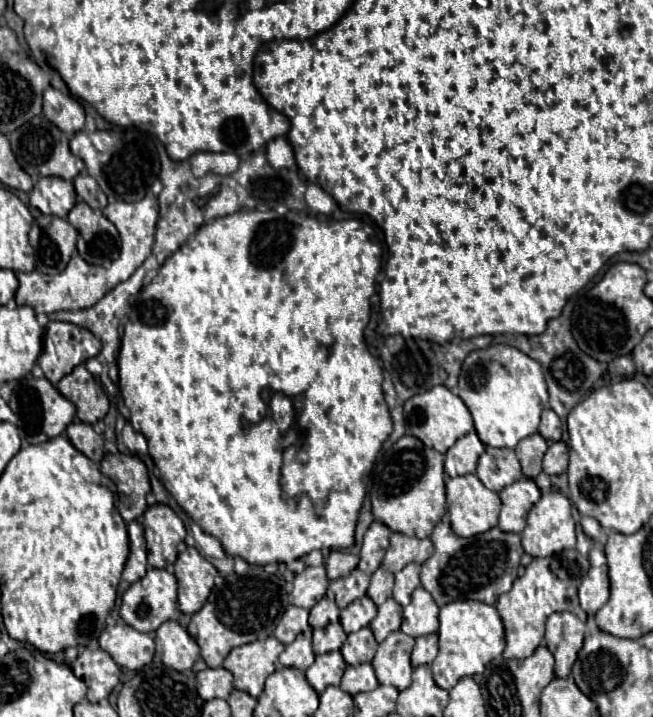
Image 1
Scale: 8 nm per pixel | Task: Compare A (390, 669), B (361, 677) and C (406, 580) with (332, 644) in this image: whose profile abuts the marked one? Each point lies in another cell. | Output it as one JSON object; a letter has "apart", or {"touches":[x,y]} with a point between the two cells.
{"A":"apart","B":"apart","C":"apart"}

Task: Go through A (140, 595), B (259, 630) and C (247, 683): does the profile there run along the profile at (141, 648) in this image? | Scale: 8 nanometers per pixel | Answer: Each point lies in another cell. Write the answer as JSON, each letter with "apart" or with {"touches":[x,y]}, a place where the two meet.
{"A":{"touches":[135,629]},"B":"apart","C":"apart"}

